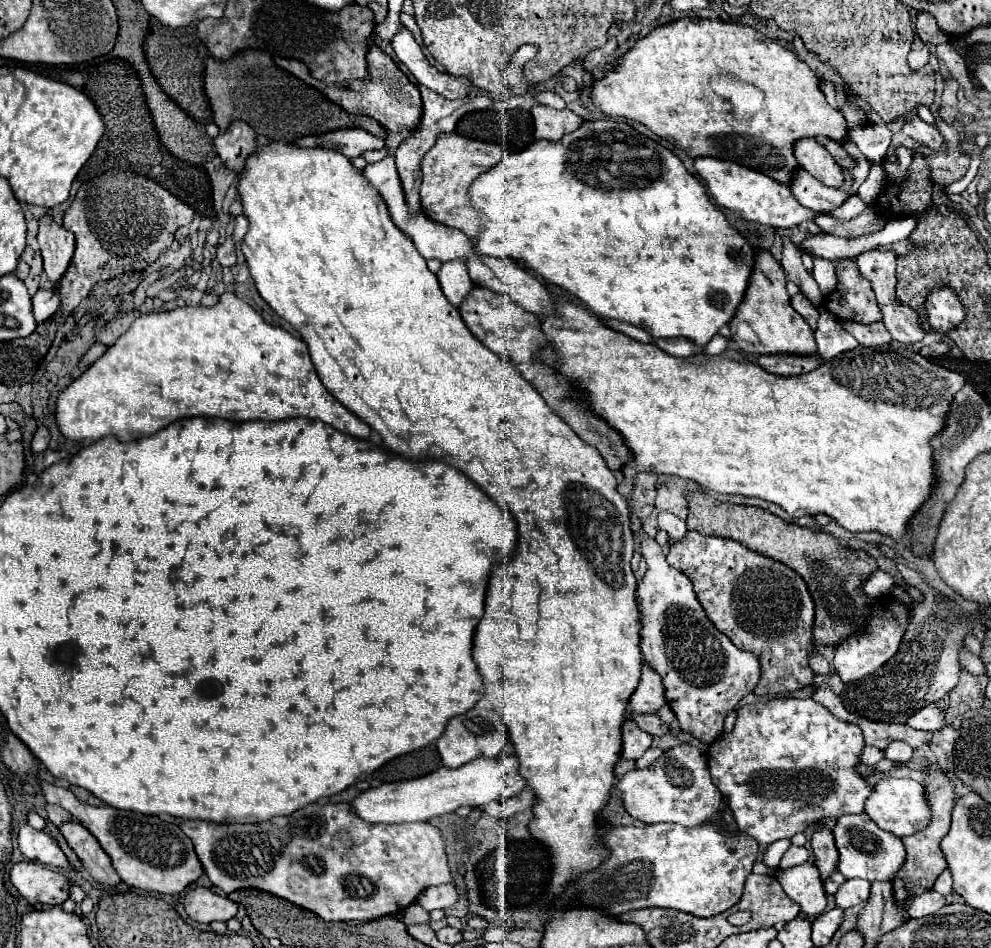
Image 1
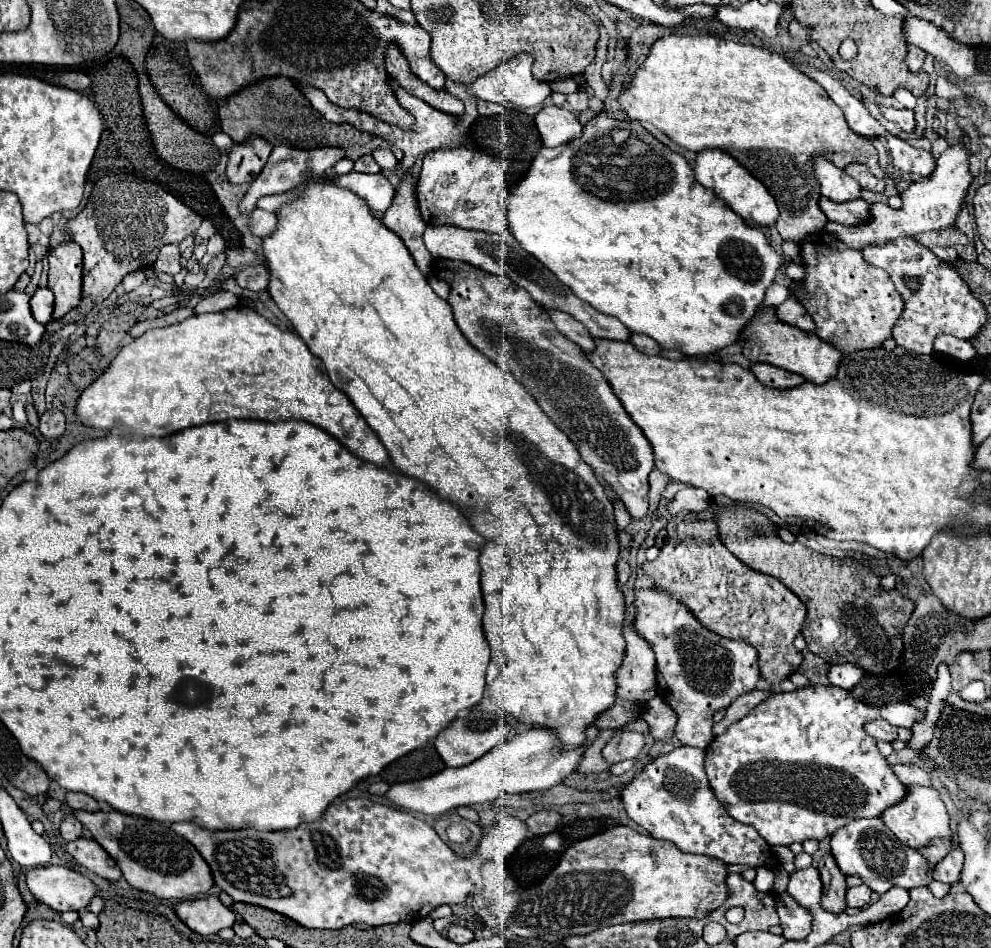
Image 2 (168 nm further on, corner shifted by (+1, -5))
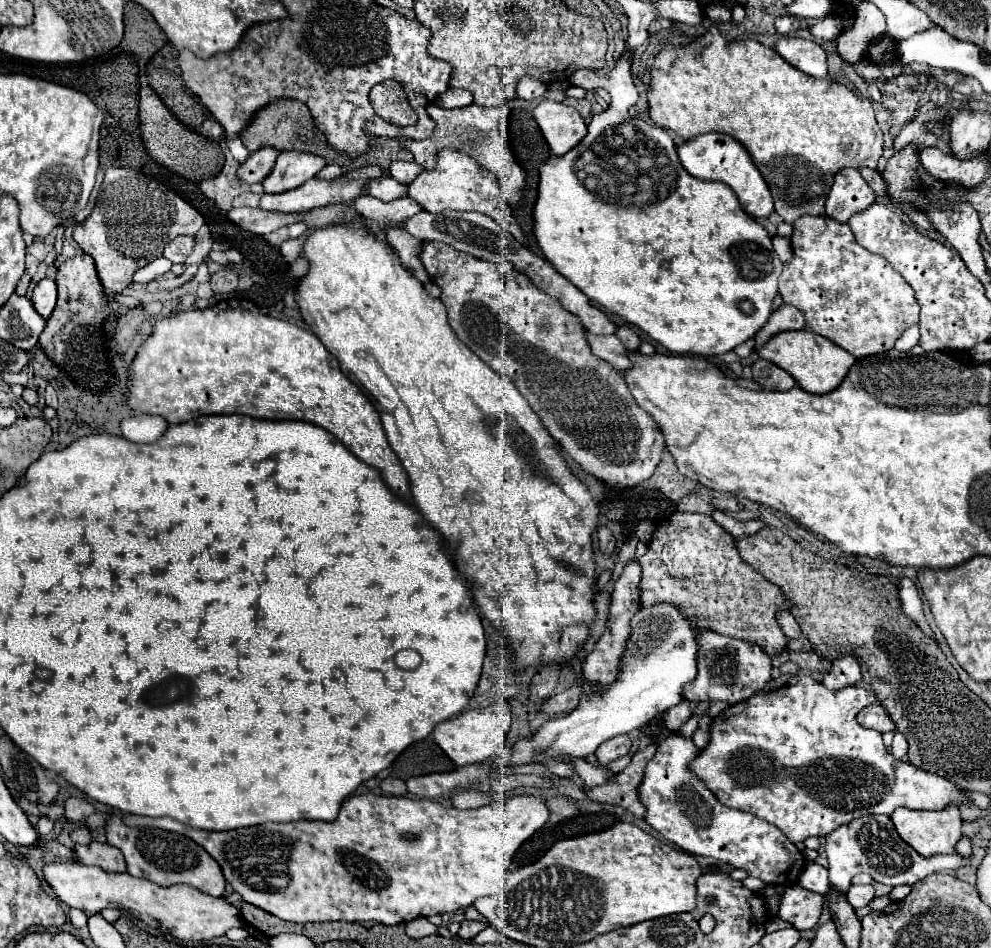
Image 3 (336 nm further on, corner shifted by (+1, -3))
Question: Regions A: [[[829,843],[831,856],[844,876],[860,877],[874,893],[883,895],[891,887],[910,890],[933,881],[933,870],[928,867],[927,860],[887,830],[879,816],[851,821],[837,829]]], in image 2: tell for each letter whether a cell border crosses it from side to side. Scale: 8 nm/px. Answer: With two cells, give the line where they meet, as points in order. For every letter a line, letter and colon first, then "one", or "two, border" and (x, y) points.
A: one

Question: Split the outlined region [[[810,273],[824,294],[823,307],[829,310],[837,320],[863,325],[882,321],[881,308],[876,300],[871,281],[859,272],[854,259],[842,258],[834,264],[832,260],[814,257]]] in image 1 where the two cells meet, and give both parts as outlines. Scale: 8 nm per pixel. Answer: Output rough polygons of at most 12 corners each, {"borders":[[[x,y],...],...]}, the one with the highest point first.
{"borders":[[[814,257],[810,273],[824,295],[837,284],[832,260]],[[852,258],[835,263],[823,307],[840,322],[882,321],[871,281]]]}

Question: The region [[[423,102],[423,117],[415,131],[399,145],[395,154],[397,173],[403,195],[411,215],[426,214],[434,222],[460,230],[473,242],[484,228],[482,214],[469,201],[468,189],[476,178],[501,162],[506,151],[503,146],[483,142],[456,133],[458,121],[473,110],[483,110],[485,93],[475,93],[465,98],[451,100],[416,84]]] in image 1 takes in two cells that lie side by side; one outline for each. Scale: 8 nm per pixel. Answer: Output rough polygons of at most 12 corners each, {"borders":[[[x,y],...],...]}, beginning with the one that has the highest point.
{"borders":[[[418,83],[423,117],[394,157],[411,215],[422,213],[421,161],[485,93],[451,100]],[[454,131],[421,161],[422,213],[473,242],[484,228],[469,201],[501,162],[495,143]]]}

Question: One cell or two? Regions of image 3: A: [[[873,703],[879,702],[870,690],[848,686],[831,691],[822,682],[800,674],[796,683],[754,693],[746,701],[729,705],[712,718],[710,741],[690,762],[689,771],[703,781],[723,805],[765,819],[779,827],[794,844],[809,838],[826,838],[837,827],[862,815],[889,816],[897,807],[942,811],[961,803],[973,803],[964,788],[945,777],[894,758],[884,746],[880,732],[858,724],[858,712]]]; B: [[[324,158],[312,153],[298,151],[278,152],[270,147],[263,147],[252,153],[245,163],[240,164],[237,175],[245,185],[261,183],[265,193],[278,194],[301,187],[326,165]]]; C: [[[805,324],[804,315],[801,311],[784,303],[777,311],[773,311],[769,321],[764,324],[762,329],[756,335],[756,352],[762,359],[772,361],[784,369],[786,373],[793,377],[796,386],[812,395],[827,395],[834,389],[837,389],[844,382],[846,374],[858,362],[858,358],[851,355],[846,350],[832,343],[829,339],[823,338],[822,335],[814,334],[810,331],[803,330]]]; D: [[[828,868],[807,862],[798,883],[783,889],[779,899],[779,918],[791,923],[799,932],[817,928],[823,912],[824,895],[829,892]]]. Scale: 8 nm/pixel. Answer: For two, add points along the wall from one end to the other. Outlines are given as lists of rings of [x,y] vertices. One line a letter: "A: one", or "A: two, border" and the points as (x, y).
A: one
B: two, border (279, 152), (274, 166), (261, 183)
C: two, border (802, 330), (778, 332), (758, 351)
D: two, border (797, 884), (808, 890), (818, 892), (822, 896)

